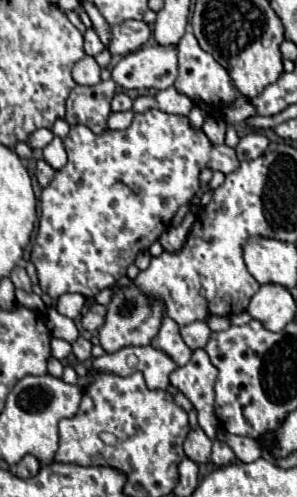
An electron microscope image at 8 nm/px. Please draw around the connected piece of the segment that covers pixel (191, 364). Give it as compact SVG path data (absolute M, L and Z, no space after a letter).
M199 348L193 352L191 360L185 366L179 366L171 374L171 384L191 400L191 404L199 414L199 426L211 440L215 440L219 424L213 412L213 386L217 372L219 370L211 364L207 352Z

